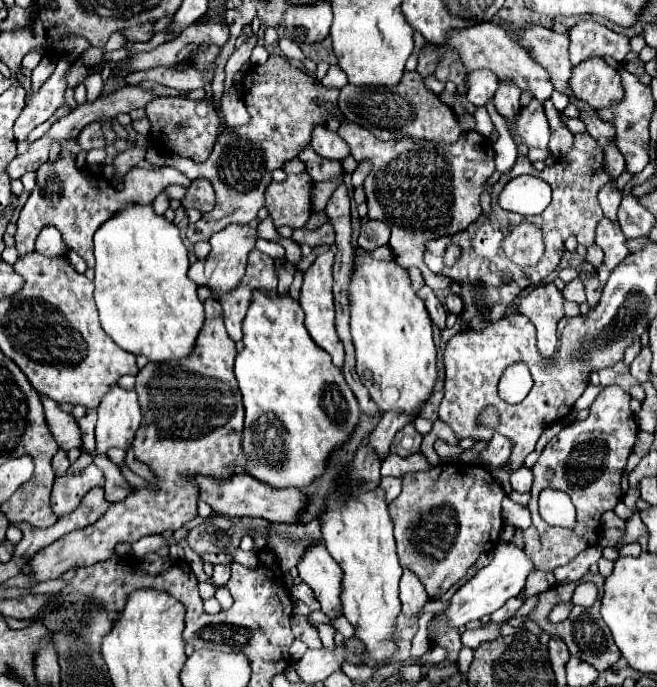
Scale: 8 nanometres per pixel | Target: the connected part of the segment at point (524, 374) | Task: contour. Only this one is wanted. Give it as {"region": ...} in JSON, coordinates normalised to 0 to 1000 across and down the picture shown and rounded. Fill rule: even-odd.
{"region":[[[788,528],[788,531],[776,531],[761,552],[761,578],[773,587],[791,587],[801,572],[810,566],[810,549],[807,540],[801,537],[801,531]]]}

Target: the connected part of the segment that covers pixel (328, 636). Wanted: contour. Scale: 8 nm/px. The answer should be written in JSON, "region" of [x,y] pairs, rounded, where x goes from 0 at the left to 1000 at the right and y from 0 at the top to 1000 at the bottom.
{"region":[[[472,904],[472,907],[484,913],[487,927],[490,927],[490,936],[502,945],[502,942],[508,939],[508,921],[511,921],[511,916],[508,916],[508,913],[502,913],[502,910],[496,910],[496,907],[478,907],[478,904]]]}

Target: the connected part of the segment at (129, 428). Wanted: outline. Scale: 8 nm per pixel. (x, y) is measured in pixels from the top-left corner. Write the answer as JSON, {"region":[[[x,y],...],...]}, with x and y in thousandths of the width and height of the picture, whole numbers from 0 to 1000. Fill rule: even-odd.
{"region":[[[180,560],[149,590],[146,656],[161,659],[170,651],[195,654],[204,630],[213,622],[213,590],[204,569],[189,569]]]}

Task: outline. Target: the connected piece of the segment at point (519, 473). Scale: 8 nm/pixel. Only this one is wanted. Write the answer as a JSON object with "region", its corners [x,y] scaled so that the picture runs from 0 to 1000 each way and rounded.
{"region":[[[791,680],[782,689],[776,689],[776,706],[788,718],[804,718],[810,709],[810,686],[804,680]]]}

